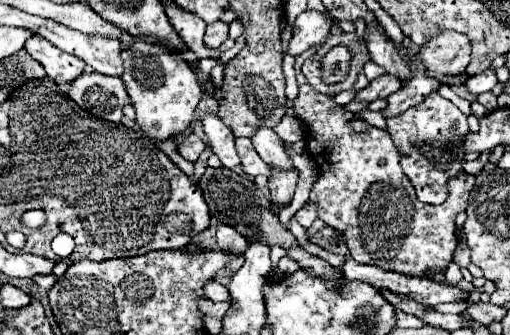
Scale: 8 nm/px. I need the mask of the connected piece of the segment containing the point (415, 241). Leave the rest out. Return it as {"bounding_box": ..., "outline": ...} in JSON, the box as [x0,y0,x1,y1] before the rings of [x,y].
{"bounding_box":[293,43,475,277],"outline":[[[323,43],[309,47],[305,53],[301,53],[295,59],[299,95],[293,101],[293,109],[295,109],[295,117],[301,119],[307,127],[307,153],[311,155],[311,159],[319,169],[319,175],[311,187],[311,195],[307,203],[315,203],[319,207],[321,221],[345,233],[349,253],[357,263],[377,265],[387,271],[397,271],[401,275],[421,275],[421,277],[427,269],[447,269],[449,263],[453,261],[453,251],[457,247],[455,215],[467,207],[467,199],[475,185],[475,177],[461,175],[449,181],[449,197],[443,205],[425,205],[417,201],[417,195],[413,193],[413,185],[405,177],[399,165],[399,153],[389,133],[385,129],[371,127],[365,121],[357,119],[355,113],[349,113],[343,105],[335,103],[333,95],[323,95],[307,83],[305,75],[301,73],[301,65],[307,57],[315,55],[315,51],[321,45]]]}

